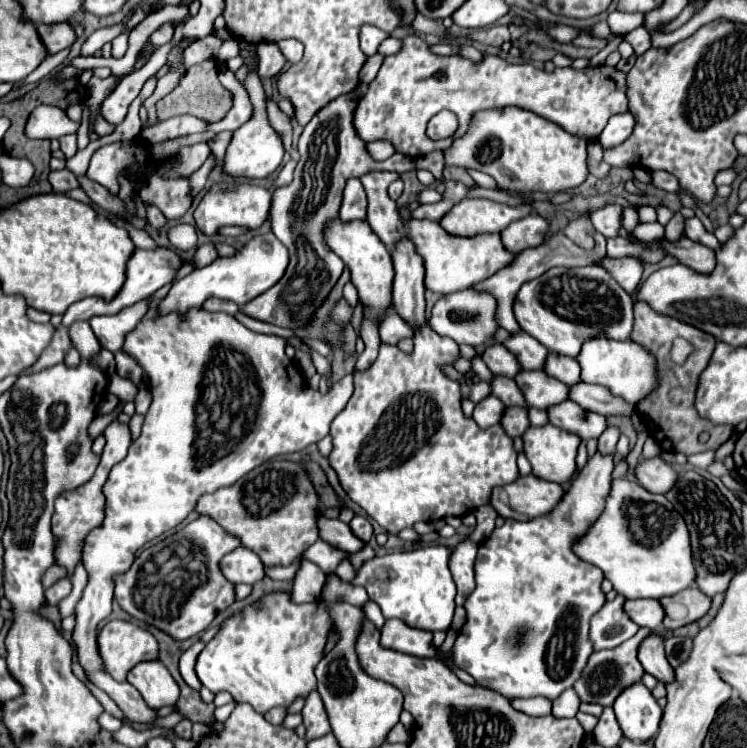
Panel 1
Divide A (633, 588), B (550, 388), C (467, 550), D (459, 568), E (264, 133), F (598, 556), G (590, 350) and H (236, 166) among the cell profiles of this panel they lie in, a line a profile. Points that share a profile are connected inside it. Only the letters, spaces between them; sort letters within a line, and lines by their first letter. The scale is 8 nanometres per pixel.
A F
B
C D
E H
G

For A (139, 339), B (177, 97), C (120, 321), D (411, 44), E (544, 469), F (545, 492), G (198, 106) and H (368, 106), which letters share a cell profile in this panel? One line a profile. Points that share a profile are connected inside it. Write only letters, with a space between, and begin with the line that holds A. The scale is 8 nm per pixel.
A
B G
C
D H
E
F

